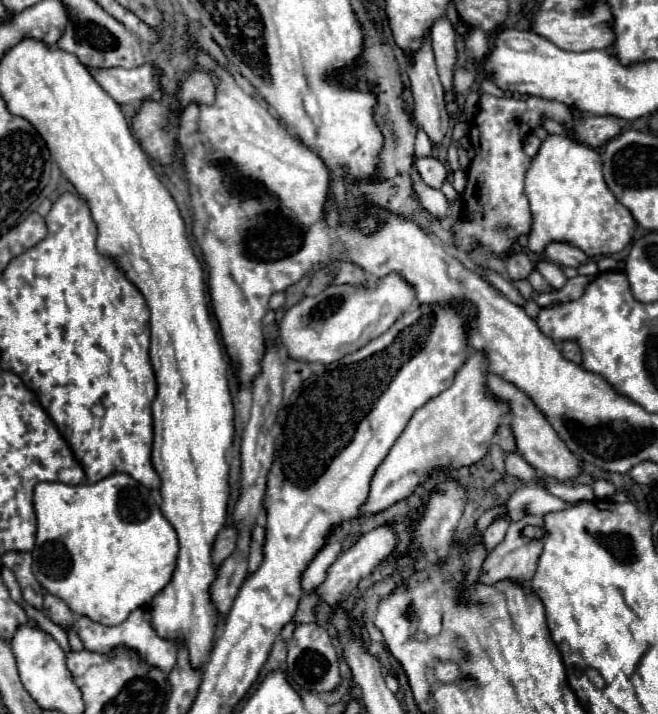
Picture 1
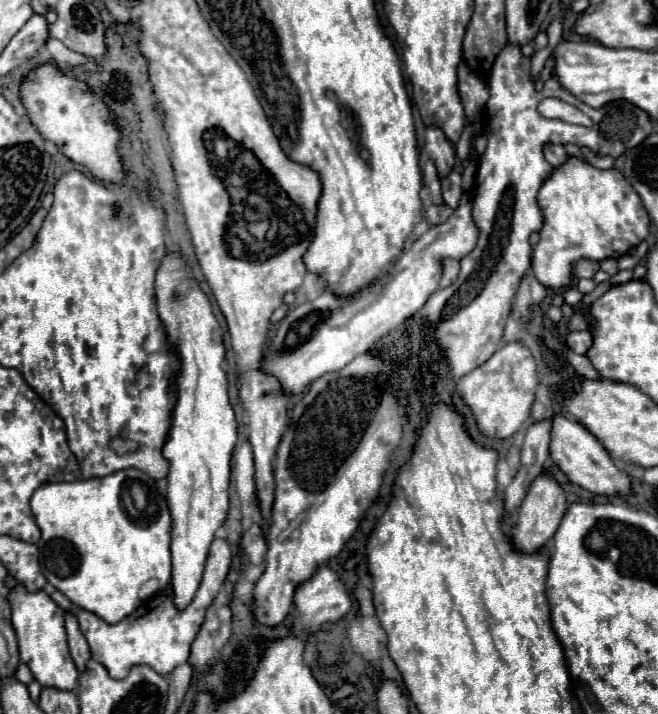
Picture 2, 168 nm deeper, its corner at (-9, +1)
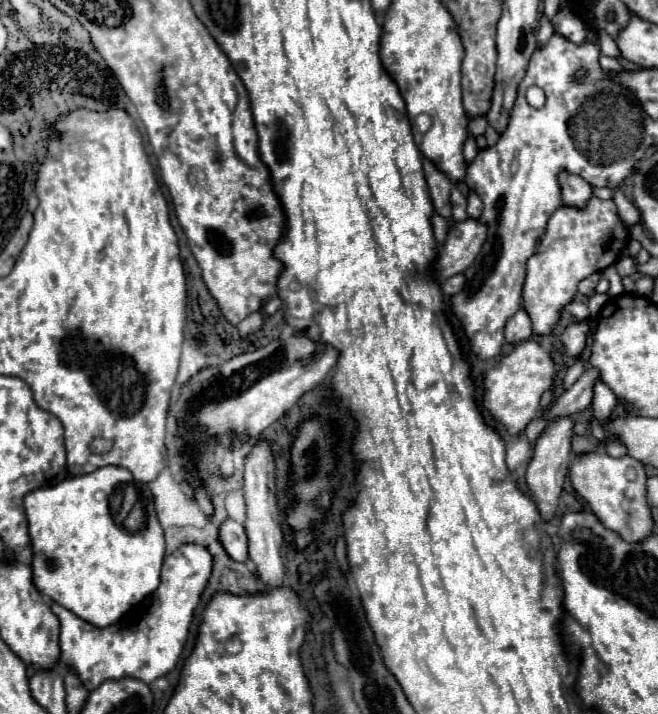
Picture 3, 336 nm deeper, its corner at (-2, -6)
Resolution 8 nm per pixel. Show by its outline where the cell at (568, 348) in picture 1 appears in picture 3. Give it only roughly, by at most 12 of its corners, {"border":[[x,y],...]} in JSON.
{"border":[[569,324],[561,344],[571,358],[585,346],[587,324]]}

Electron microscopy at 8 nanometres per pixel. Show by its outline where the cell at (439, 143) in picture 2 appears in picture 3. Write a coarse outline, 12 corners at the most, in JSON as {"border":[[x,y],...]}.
{"border":[[427,158],[425,180],[435,212],[451,218],[453,182]]}

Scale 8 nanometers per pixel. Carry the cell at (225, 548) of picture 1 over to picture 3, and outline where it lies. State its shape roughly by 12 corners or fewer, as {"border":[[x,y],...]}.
{"border":[[199,544],[165,556],[161,584],[107,628],[53,604],[59,668],[103,680],[169,674],[209,582]]}

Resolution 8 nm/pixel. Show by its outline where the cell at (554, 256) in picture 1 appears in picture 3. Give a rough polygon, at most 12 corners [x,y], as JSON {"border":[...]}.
{"border":[[591,274],[579,282],[579,292],[591,296],[601,274]]}

